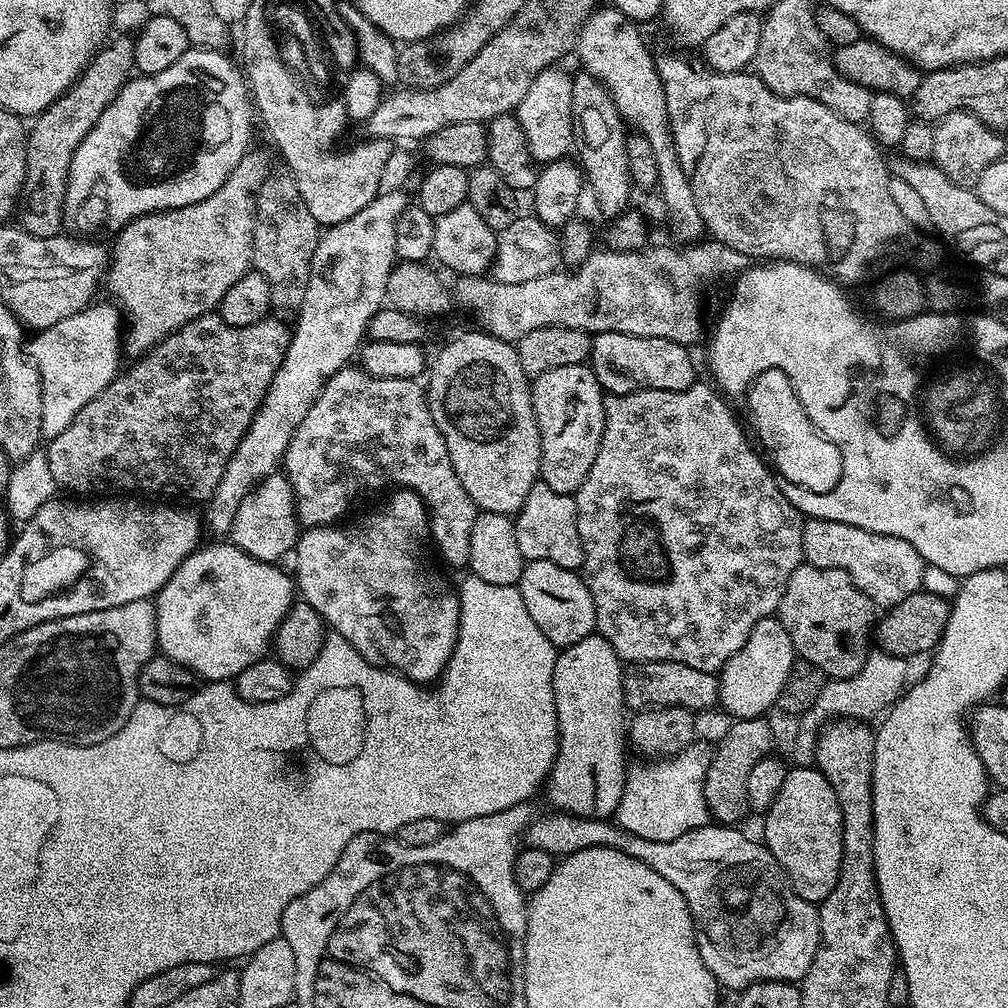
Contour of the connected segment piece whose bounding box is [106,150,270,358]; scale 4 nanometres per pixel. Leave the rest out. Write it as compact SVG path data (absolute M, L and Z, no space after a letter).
M250 150L234 166L230 178L202 202L190 206L171 208L169 212L151 212L129 222L115 233L116 241L110 244L110 263L106 273L106 292L122 309L126 317L126 331L122 336L122 348L132 358L139 358L174 334L186 322L208 312L216 312L222 298L238 278L252 268L252 231L256 221L256 201L260 189L268 181L268 156L264 152Z

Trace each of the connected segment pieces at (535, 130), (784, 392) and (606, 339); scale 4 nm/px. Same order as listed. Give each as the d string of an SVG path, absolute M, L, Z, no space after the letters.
M553 66L542 70L534 78L534 82L530 82L530 90L526 90L526 98L522 98L522 102L517 106L514 115L518 118L518 122L524 131L524 137L528 143L528 149L532 155L532 159L541 165L549 164L555 160L565 159L569 155L568 152L574 148L574 125L572 122L572 76L564 73L560 66Z
M771 368L759 373L756 379L747 385L746 391L748 391L748 416L752 419L761 442L764 443L763 451L765 453L768 451L772 455L771 467L781 477L784 475L783 479L787 483L806 490L814 490L814 494L826 494L834 490L834 486L838 486L838 478L842 478L842 454L838 446L830 442L830 438L826 438L826 434L822 434L818 426L814 426L814 422L810 422L802 402L798 402L798 394L788 380L788 375L782 370Z
M598 332L592 336L590 367L605 393L613 396L638 390L686 390L697 383L696 364L685 345L670 338L642 338L638 334Z

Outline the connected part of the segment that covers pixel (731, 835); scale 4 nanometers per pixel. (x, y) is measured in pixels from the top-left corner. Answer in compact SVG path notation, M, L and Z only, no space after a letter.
M552 810L549 813L549 816L537 815L532 823L528 825L526 833L527 847L546 850L553 858L563 858L587 848L619 848L622 854L630 854L630 858L638 858L638 862L650 866L650 870L662 874L662 878L666 878L666 882L670 882L670 886L674 886L674 890L678 890L682 894L682 898L686 898L686 906L692 915L692 925L696 931L696 945L702 954L702 962L706 962L710 974L714 974L714 978L721 989L743 990L750 984L758 983L759 980L800 982L803 981L804 976L810 970L810 966L816 957L816 952L820 949L820 913L817 905L806 902L792 889L791 884L788 882L788 877L784 875L784 870L774 858L774 854L770 854L770 850L764 847L759 839L751 840L746 833L739 832L741 830L739 827L709 822L703 824L700 828L695 828L678 838L674 838L670 842L654 842L650 838L638 838L638 834L630 834L624 831L619 824L608 818L592 820L588 816L574 816L570 812L559 810Z

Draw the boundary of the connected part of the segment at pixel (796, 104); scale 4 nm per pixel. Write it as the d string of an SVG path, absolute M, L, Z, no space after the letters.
M664 56L656 60L656 69L660 71L660 80L664 84L666 94L668 131L674 138L674 146L678 150L678 162L682 162L682 170L686 170L690 178L690 186L694 190L694 202L698 202L704 227L710 233L712 240L725 243L726 246L741 251L751 258L791 260L794 264L806 264L809 268L823 272L825 276L832 277L844 286L860 284L868 279L871 281L877 274L883 274L897 266L912 262L908 260L923 258L924 248L920 245L921 233L902 216L902 210L898 210L894 197L890 194L890 182L893 177L890 175L886 160L884 164L883 154L885 153L860 124L852 124L846 118L836 114L834 110L830 110L830 106L822 106L822 102L809 96L779 96L751 71L715 72L707 66L699 67L692 68L691 62L684 56Z

